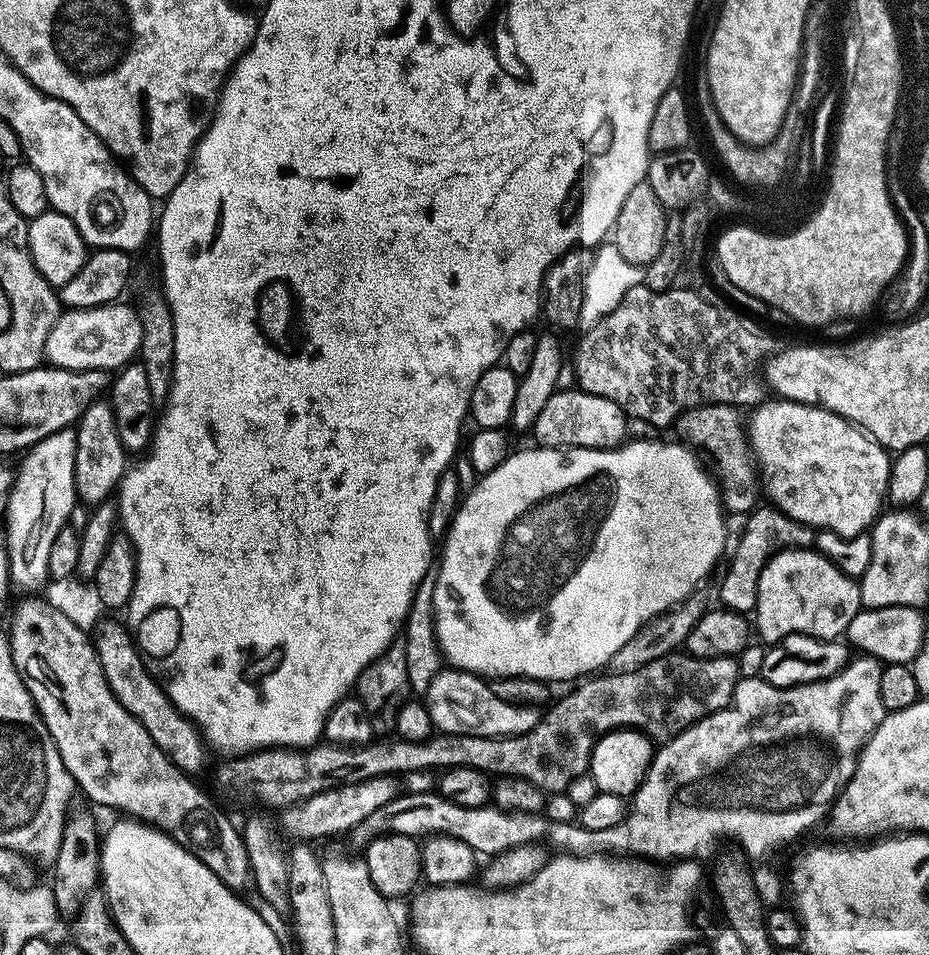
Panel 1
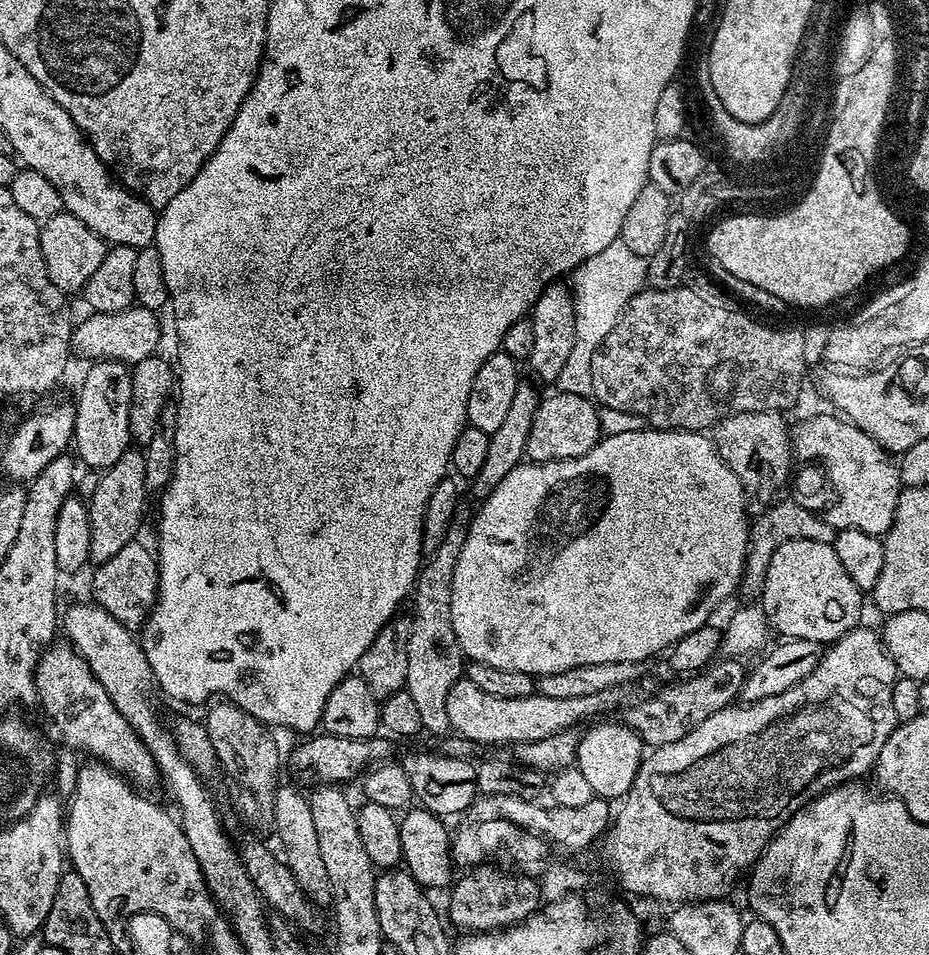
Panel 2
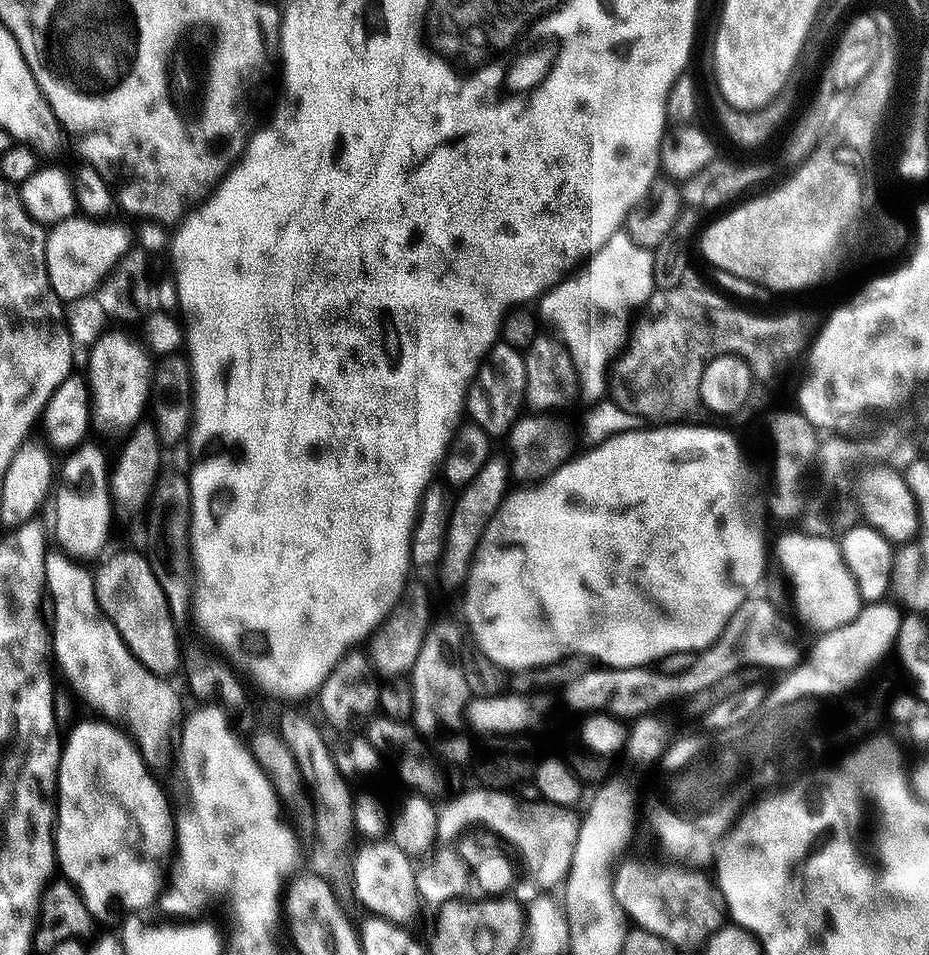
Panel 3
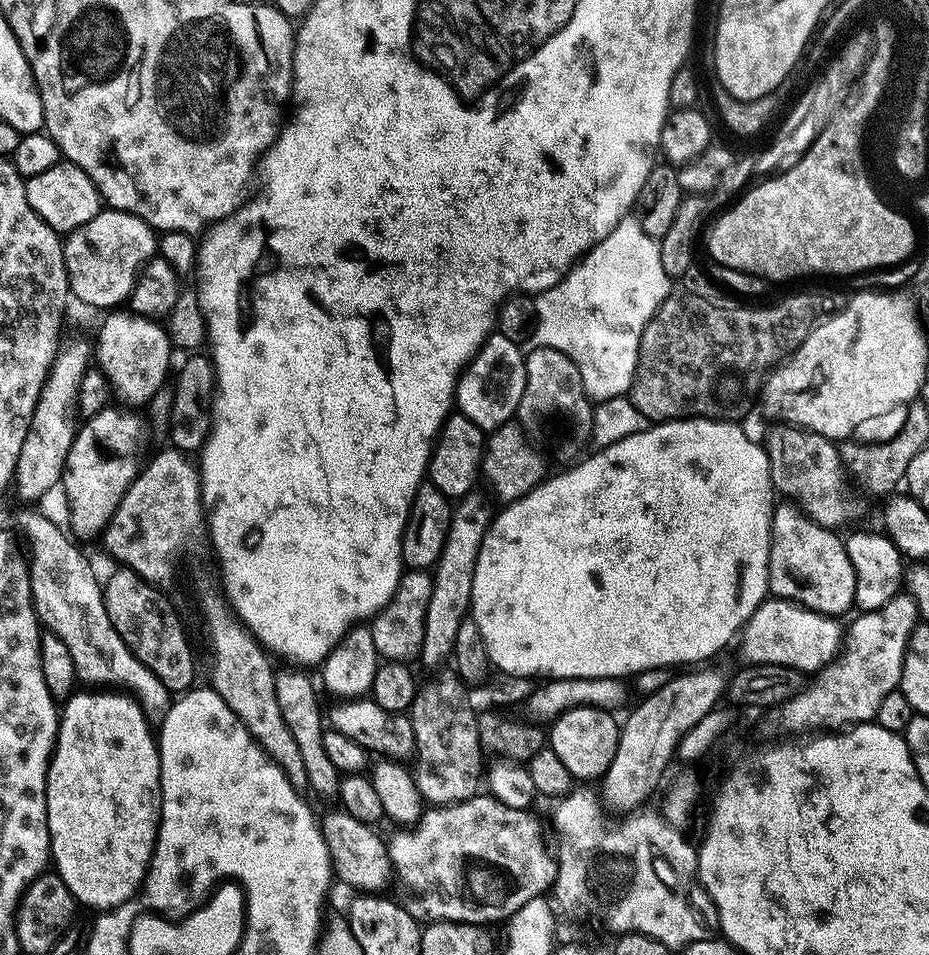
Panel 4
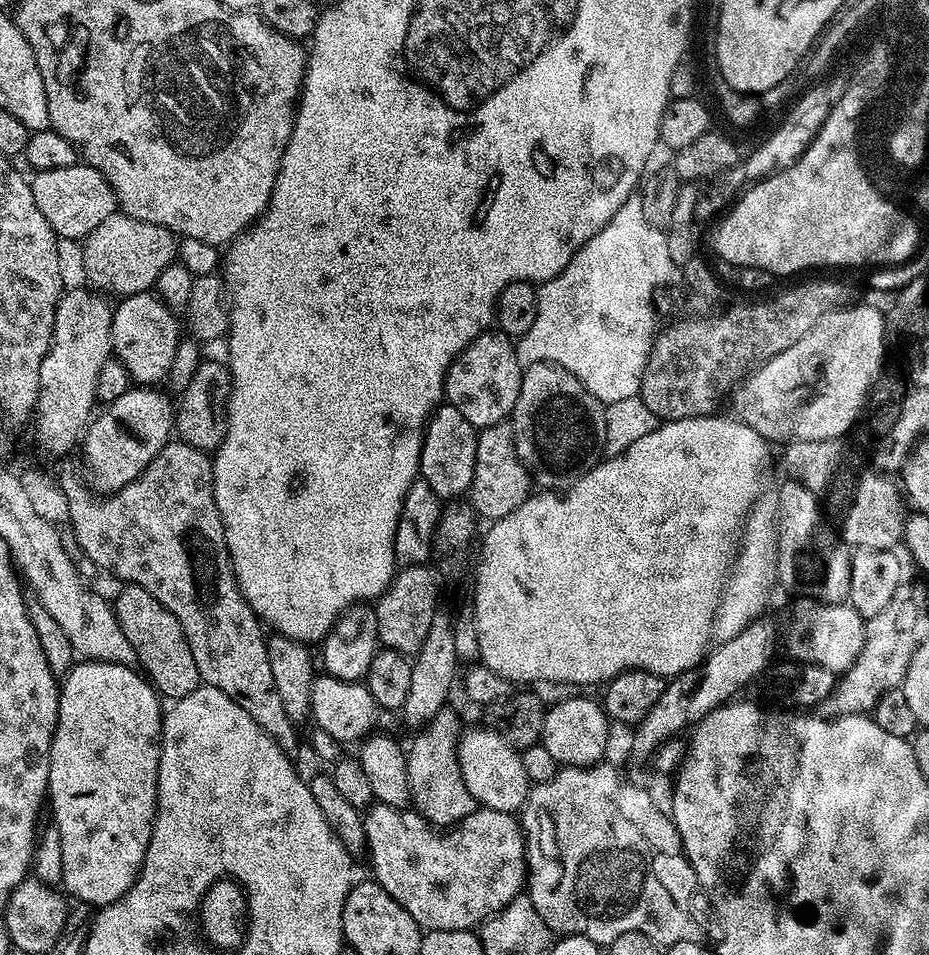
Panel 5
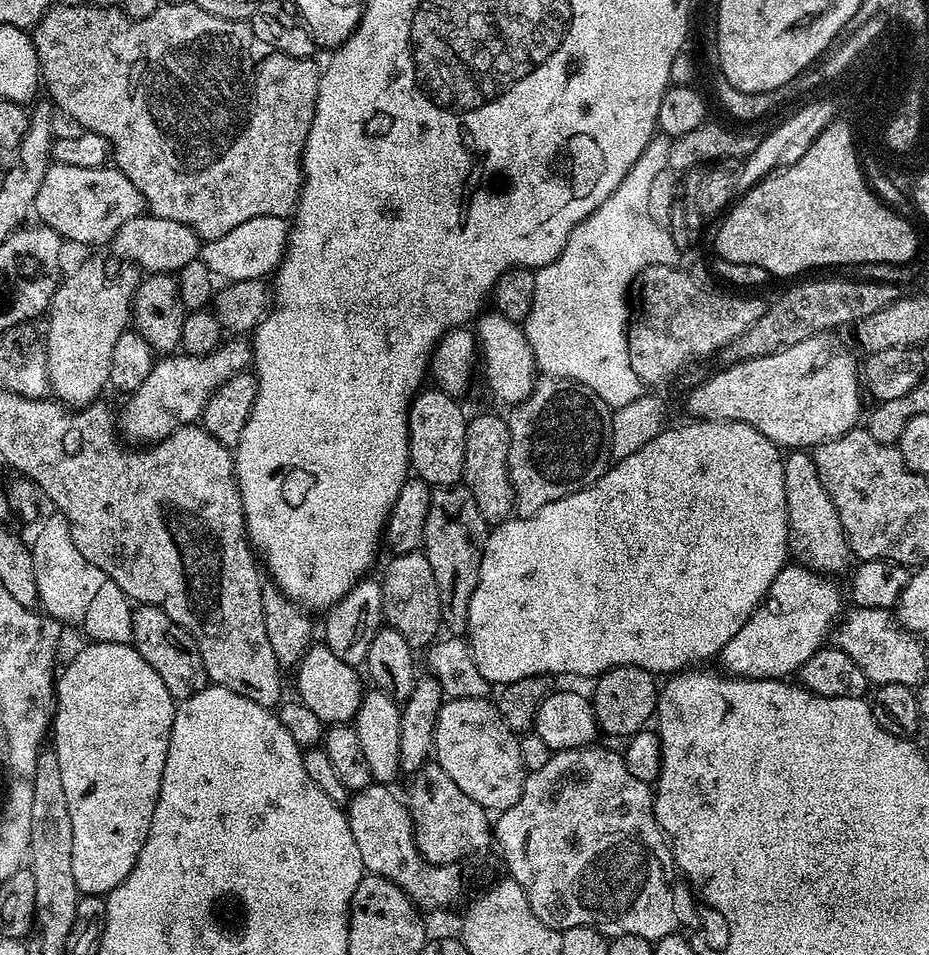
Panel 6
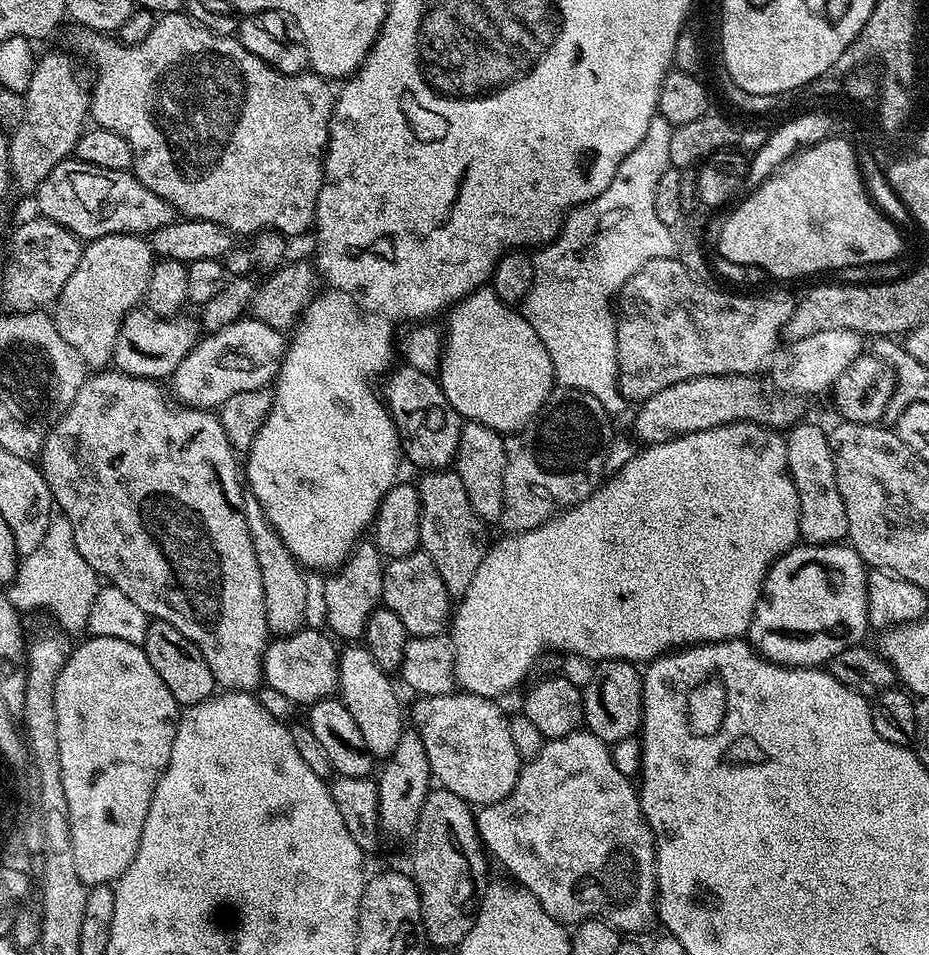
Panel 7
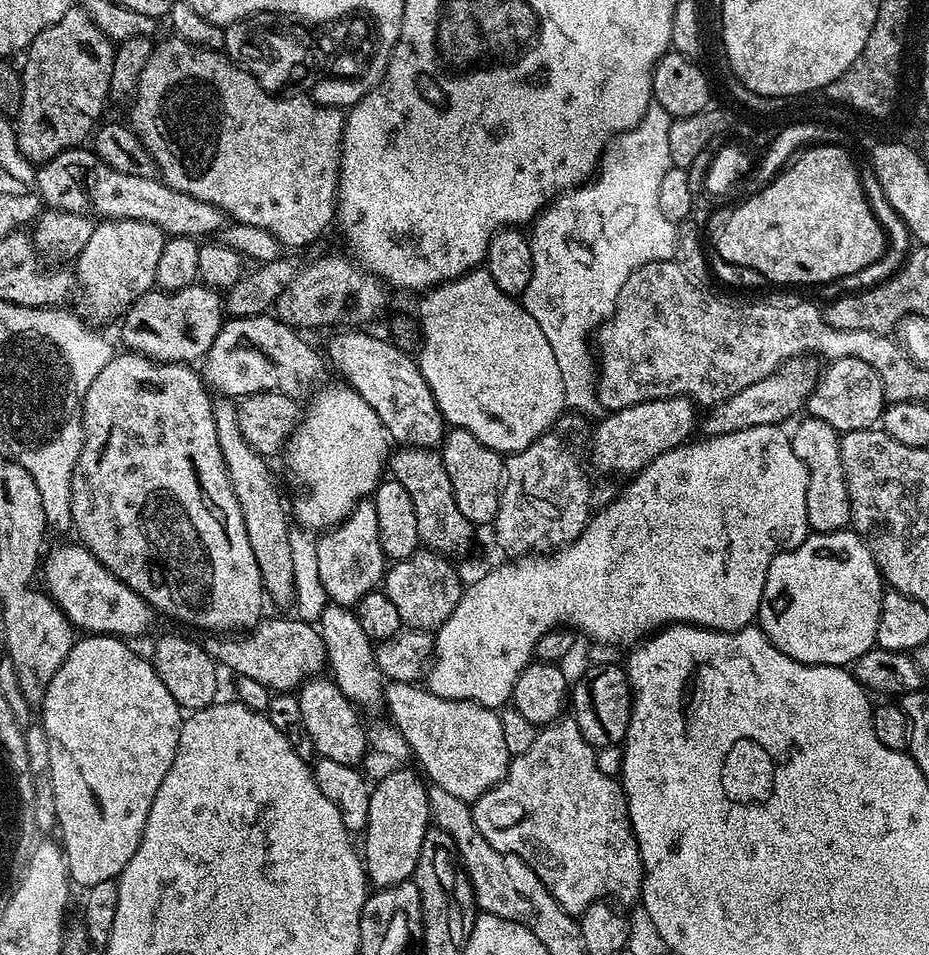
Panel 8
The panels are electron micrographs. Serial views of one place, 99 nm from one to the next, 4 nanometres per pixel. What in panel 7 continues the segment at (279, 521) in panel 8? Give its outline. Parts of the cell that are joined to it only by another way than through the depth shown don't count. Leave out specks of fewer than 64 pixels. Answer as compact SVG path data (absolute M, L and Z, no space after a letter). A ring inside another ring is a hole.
M250 494L244 498L244 517L250 534L250 546L254 546L254 558L258 558L258 571L262 574L262 598L266 602L266 622L273 637L291 636L305 627L306 582L305 569L290 554L286 542L274 530L266 518L264 507Z

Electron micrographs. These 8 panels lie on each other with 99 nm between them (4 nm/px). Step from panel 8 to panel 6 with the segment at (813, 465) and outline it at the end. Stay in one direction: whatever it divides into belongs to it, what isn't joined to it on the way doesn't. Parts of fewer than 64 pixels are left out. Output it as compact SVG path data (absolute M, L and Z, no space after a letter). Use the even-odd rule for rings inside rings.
M792 450L784 456L784 481L786 482L786 510L788 511L788 546L795 563L821 574L836 574L850 561L848 539L838 518L822 478L818 478L818 466L808 450Z

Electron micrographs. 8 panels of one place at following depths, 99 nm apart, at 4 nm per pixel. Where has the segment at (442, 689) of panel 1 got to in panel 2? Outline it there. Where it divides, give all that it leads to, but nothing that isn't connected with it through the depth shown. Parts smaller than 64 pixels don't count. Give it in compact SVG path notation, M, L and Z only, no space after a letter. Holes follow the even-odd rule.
M461 678L454 686L450 686L450 694L446 694L446 714L450 718L451 731L472 740L477 746L515 746L575 729L575 724L583 716L596 716L616 707L619 709L625 703L624 692L623 687L618 687L598 690L598 694L589 694L587 698L546 698L539 694L526 698L494 698L494 694L486 694L478 690L474 682Z

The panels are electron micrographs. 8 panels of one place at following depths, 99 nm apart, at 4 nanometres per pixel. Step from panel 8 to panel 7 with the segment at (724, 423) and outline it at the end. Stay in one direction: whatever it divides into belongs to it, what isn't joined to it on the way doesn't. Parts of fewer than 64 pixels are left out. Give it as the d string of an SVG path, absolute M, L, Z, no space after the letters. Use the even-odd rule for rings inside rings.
M821 330L818 334L810 334L810 338L788 340L772 353L766 373L768 372L773 386L776 387L773 389L780 394L795 394L800 397L816 396L819 392L827 393L842 374L842 370L846 370L846 366L850 366L850 362L854 362L854 358L865 355L866 344L864 348L864 343L866 343L865 337L854 330Z

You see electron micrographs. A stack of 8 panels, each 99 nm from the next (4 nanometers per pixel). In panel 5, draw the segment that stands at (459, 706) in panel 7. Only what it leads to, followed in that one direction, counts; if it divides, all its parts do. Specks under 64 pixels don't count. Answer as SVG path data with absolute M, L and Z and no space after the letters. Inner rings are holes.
M490 726L483 727L465 729L460 737L458 754L463 781L481 807L517 813L523 808L530 787L520 752Z

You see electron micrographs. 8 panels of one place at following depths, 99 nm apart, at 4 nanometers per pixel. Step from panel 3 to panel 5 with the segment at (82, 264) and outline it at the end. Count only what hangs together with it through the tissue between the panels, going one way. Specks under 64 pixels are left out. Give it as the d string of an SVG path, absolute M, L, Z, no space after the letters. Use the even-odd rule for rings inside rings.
M123 214L106 218L82 241L84 272L93 289L113 292L116 298L132 296L155 289L158 274L177 259L178 240L168 228L135 220Z

